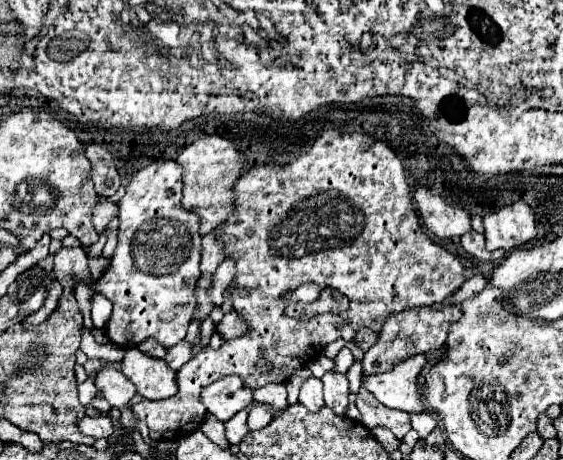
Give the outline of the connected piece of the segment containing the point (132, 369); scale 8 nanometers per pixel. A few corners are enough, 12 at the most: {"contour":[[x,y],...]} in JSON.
{"contour":[[138,348],[126,350],[120,372],[146,400],[170,398],[176,372]]}

